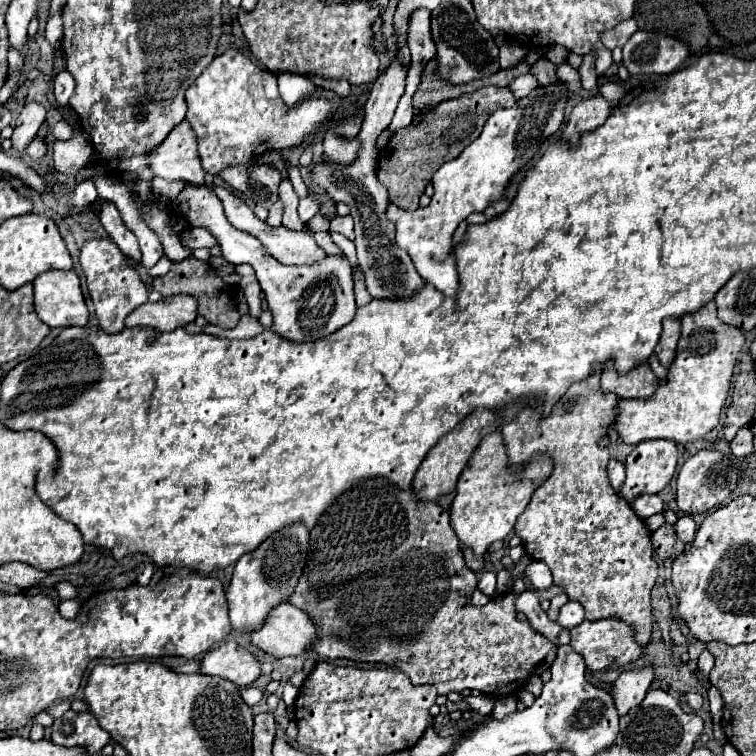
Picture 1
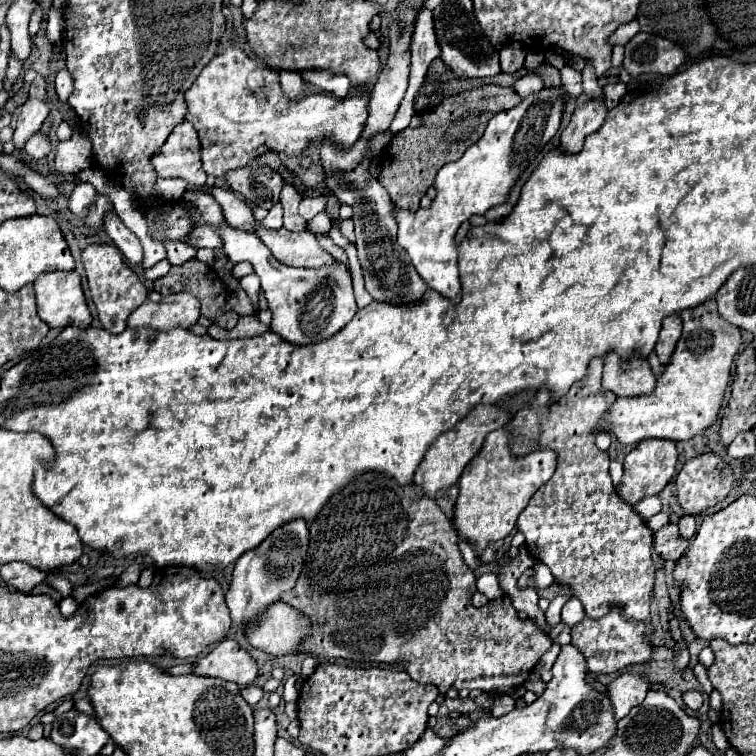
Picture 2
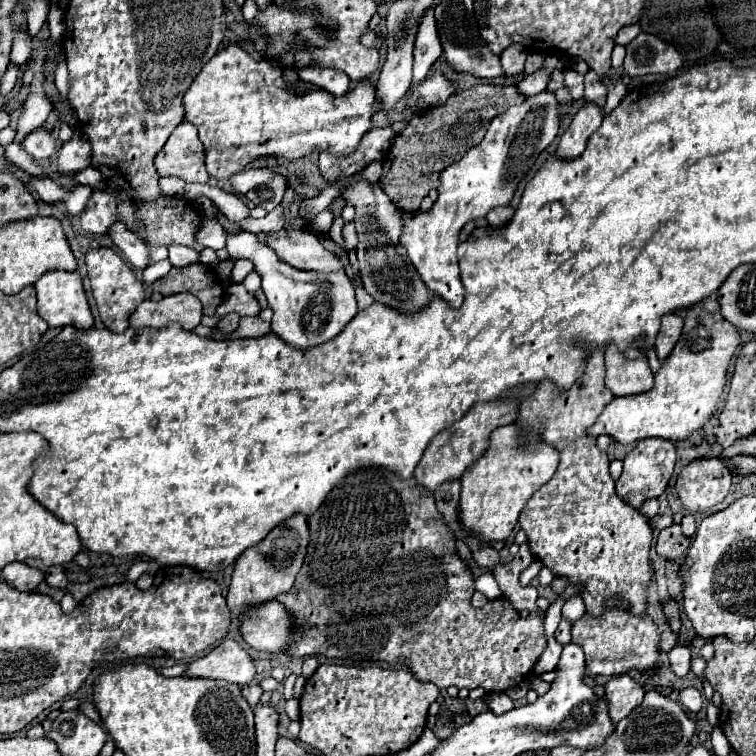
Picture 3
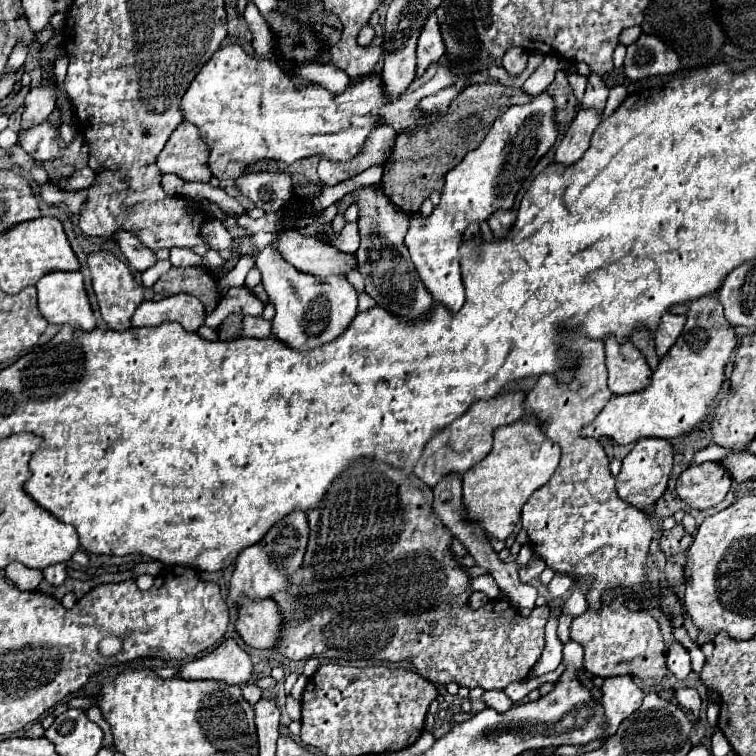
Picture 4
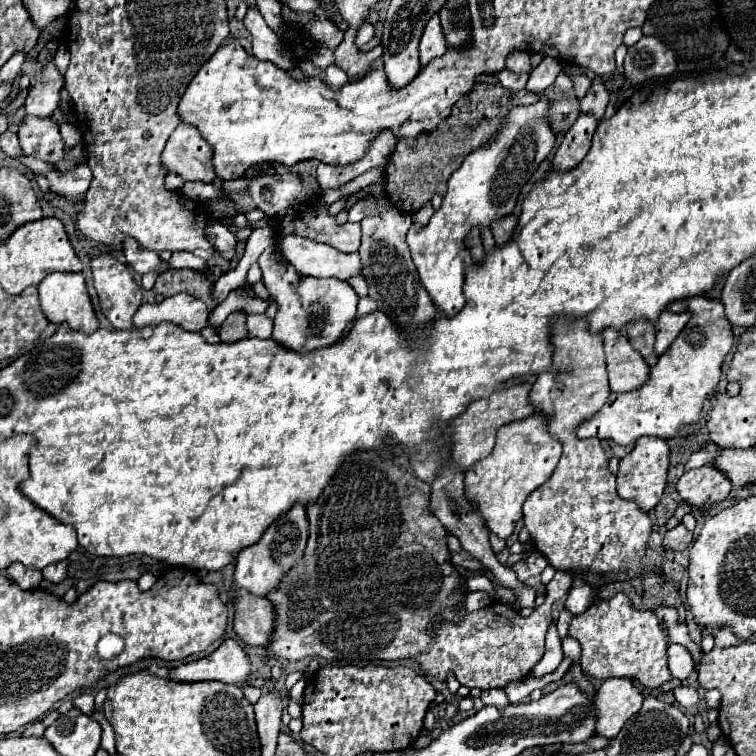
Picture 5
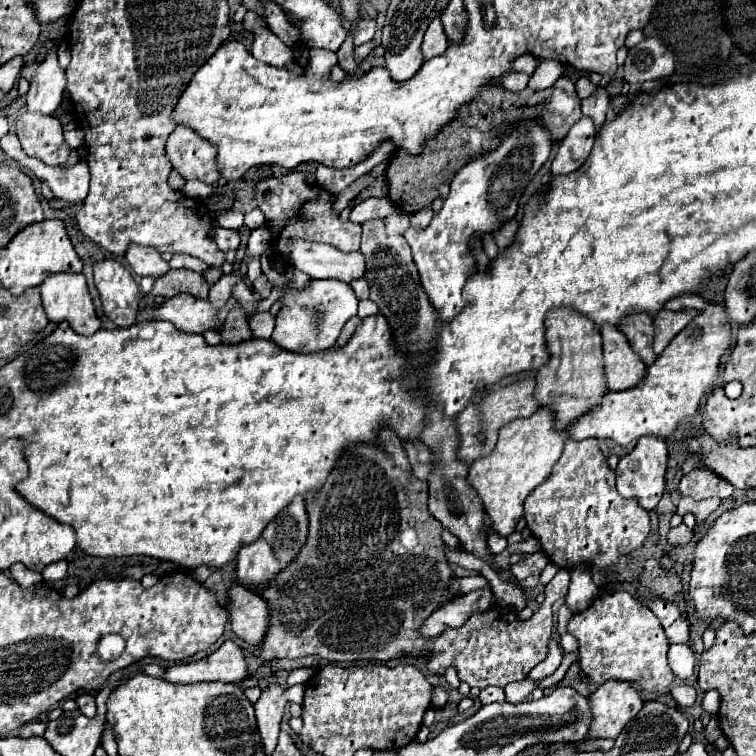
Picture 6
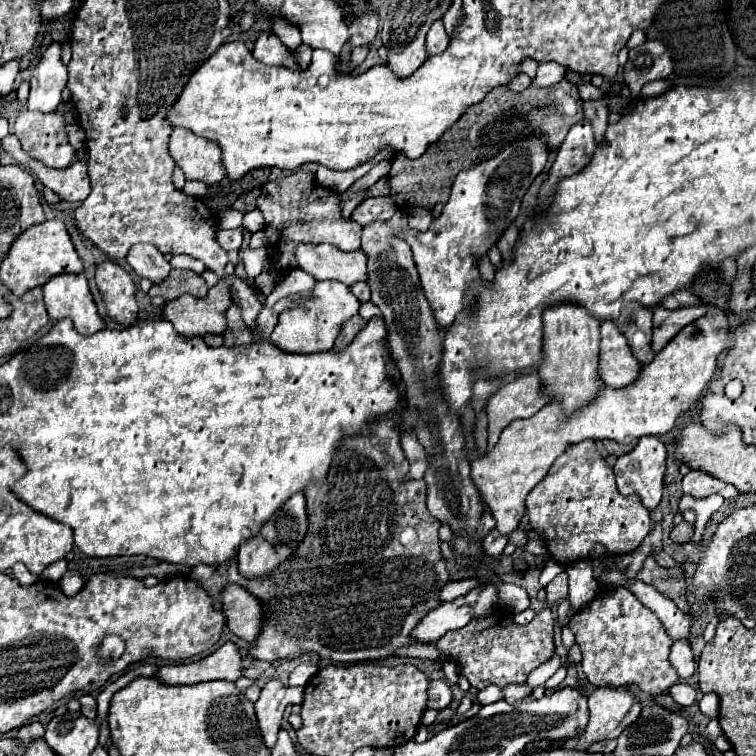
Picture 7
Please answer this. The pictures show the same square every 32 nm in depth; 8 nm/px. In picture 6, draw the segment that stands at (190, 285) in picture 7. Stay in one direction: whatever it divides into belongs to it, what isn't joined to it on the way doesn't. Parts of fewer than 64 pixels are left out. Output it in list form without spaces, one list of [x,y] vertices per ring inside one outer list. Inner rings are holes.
[[[170,270],[170,272],[166,272],[166,276],[160,276],[154,282],[152,294],[154,296],[160,294],[164,298],[170,298],[174,294],[188,292],[196,298],[206,300],[208,290],[210,290],[210,284],[204,280],[202,274],[198,274],[194,270]]]

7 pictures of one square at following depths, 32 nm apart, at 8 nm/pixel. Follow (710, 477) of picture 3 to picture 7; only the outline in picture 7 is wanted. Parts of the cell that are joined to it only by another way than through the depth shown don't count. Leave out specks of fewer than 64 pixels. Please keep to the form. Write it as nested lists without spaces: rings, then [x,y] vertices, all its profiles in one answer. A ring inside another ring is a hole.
[[[690,470],[684,478],[682,478],[682,492],[694,498],[708,498],[710,494],[720,494],[722,498],[736,498],[738,490],[728,484],[722,482],[718,478],[714,478],[712,474],[700,472],[700,470]]]

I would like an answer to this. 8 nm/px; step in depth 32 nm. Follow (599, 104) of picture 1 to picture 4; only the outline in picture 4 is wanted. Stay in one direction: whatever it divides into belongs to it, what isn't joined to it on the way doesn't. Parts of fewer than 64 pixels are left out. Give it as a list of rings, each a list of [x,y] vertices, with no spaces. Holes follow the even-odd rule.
[[[582,108],[574,116],[566,134],[562,136],[554,160],[560,164],[574,164],[582,156],[582,152],[586,152],[590,144],[590,136],[598,128],[600,120],[602,116],[594,108]]]

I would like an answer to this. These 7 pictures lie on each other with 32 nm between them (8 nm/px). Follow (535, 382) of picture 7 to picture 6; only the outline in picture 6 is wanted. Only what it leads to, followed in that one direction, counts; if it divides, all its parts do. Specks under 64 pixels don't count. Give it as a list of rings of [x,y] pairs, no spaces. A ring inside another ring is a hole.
[[[526,378],[526,380],[520,380],[516,384],[498,388],[496,392],[490,392],[478,404],[474,404],[474,402],[468,404],[466,410],[456,416],[456,432],[458,432],[458,438],[460,438],[460,446],[458,446],[458,452],[456,452],[458,460],[462,460],[464,464],[470,466],[474,460],[488,456],[496,446],[498,430],[502,426],[506,426],[508,422],[512,422],[516,418],[532,416],[540,408],[540,404],[532,398],[532,392],[534,392],[534,380]]]

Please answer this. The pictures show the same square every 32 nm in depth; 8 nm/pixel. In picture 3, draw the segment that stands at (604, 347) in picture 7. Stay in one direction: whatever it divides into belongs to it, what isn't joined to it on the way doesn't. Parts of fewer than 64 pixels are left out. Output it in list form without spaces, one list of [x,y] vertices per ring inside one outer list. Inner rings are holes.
[[[614,346],[606,348],[606,388],[614,392],[614,396],[634,396],[634,394],[642,394],[642,392],[648,392],[652,386],[654,386],[654,374],[648,366],[648,360],[642,352],[638,352],[636,348],[630,348],[628,352],[620,354]]]

